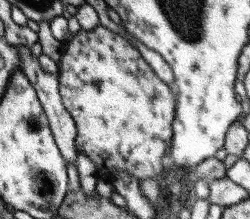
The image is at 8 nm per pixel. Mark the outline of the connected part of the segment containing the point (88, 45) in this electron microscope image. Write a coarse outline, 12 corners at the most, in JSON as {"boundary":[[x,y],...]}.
{"boundary":[[96,26],[58,92],[96,180],[166,186],[176,92]]}

